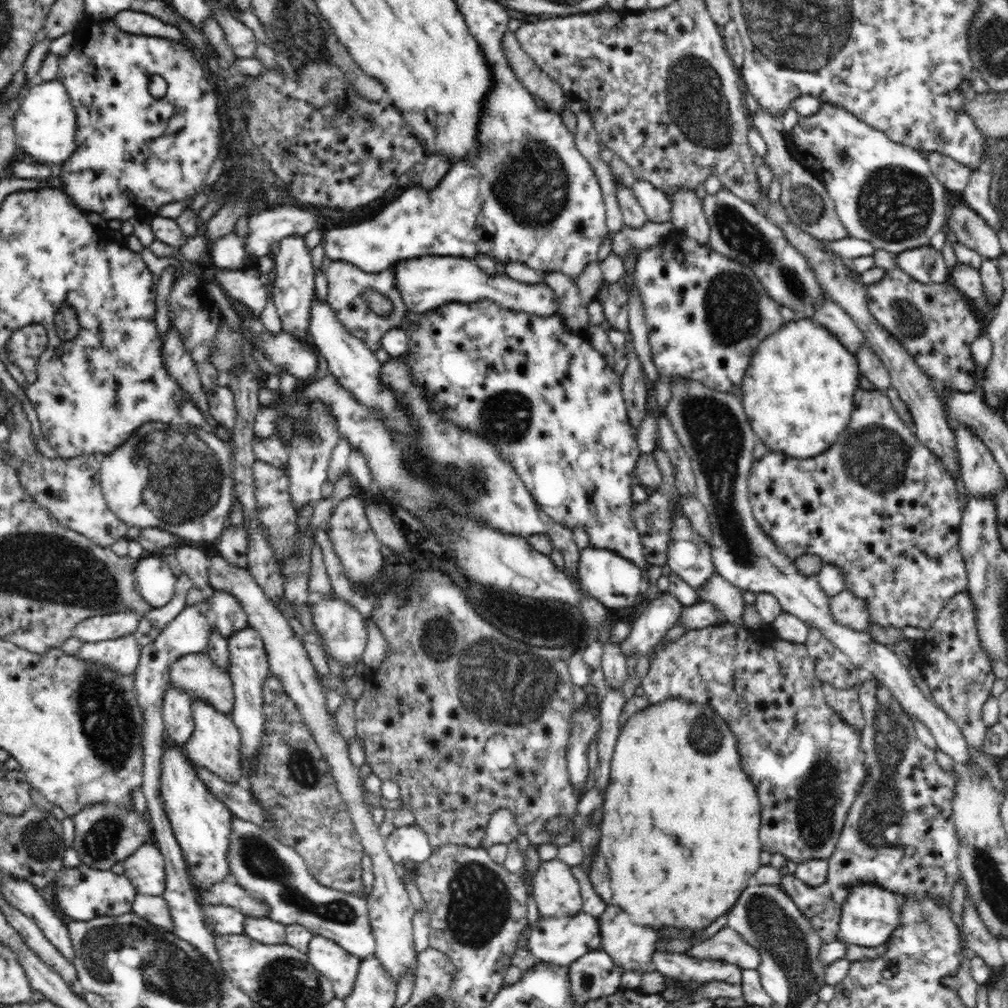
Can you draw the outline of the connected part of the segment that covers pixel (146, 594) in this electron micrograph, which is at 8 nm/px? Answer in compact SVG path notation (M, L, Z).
M149 554L135 562L135 587L153 608L162 608L172 600L176 579L162 557Z

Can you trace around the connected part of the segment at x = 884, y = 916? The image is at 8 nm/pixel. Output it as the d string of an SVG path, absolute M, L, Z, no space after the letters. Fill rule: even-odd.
M876 883L854 885L850 888L848 896L841 906L837 940L868 948L885 943L891 932L898 926L901 911L900 899L900 896Z

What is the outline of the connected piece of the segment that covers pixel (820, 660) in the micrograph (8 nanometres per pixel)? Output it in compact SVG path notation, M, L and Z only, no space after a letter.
M810 628L805 645L813 658L816 676L823 684L842 690L857 686L863 676L861 670L822 631Z

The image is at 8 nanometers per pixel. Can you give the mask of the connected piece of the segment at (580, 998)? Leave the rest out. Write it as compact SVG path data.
M601 948L587 952L569 966L569 994L576 1000L576 1005L598 1001L622 989L620 979L623 973Z

